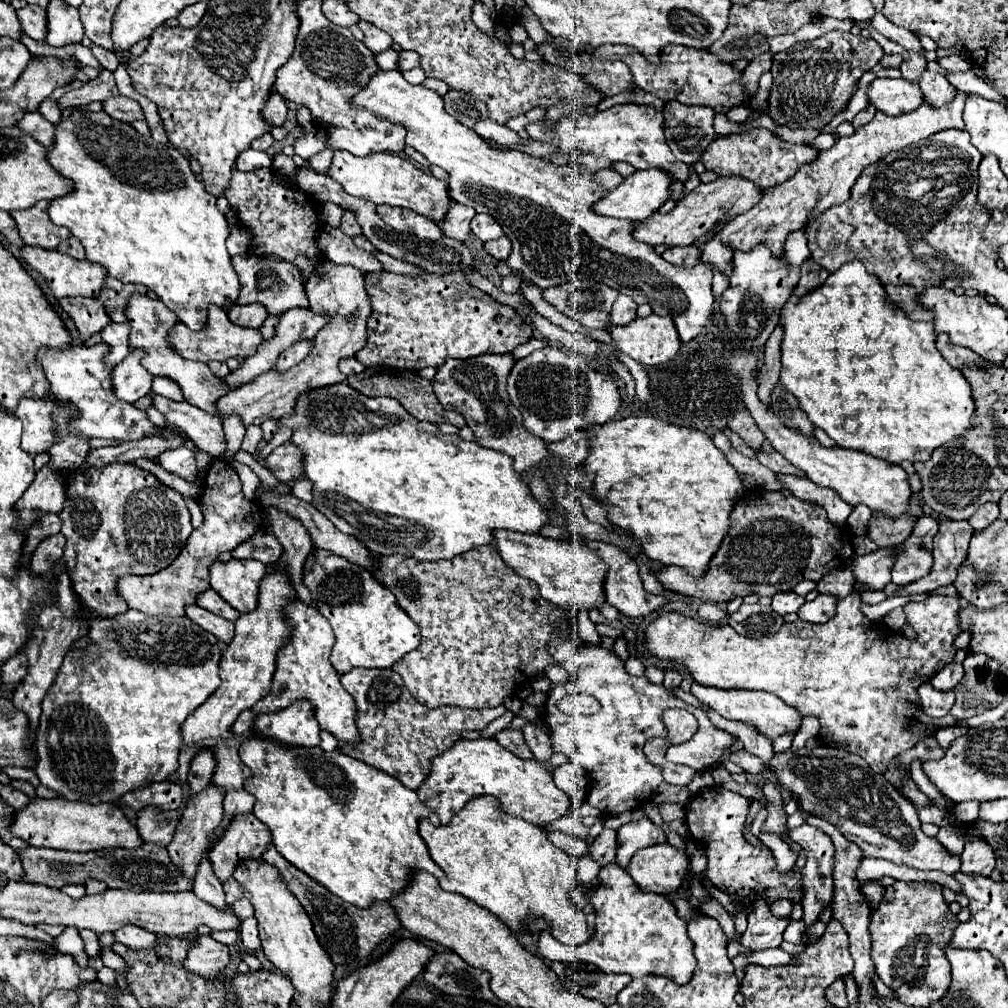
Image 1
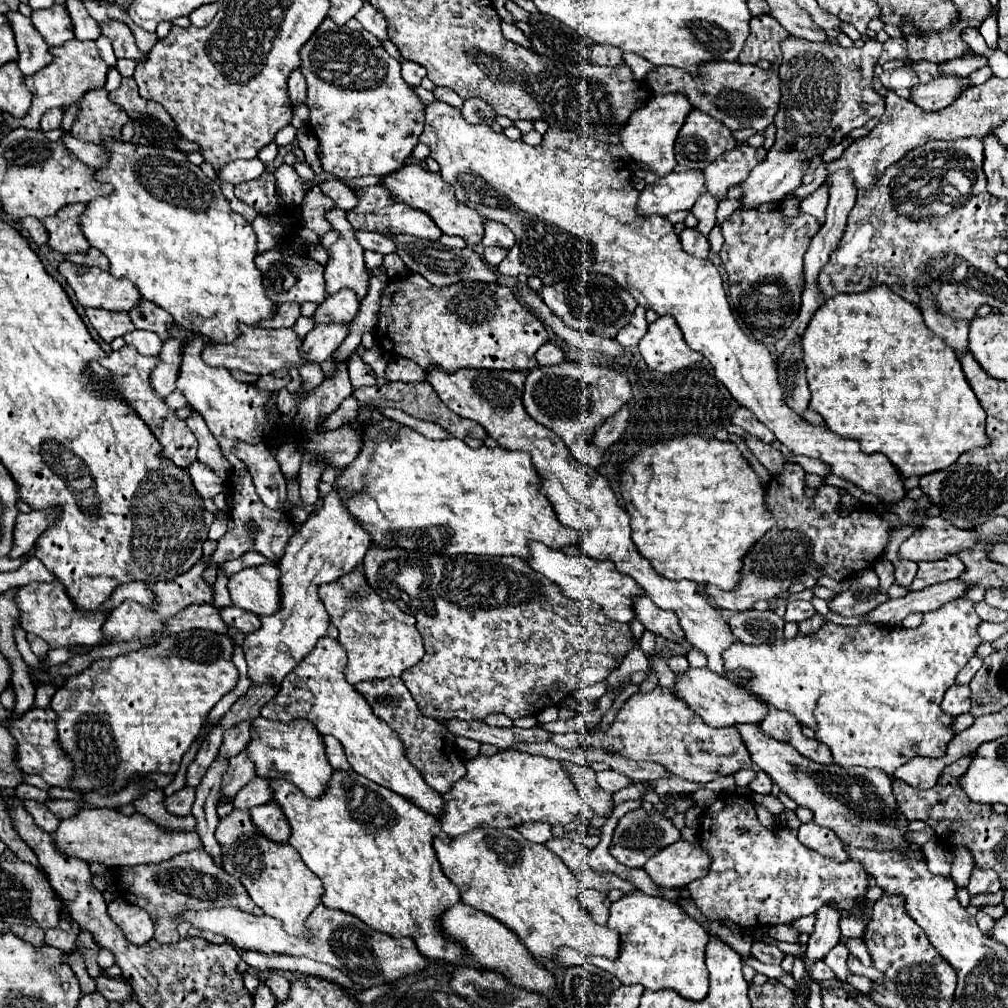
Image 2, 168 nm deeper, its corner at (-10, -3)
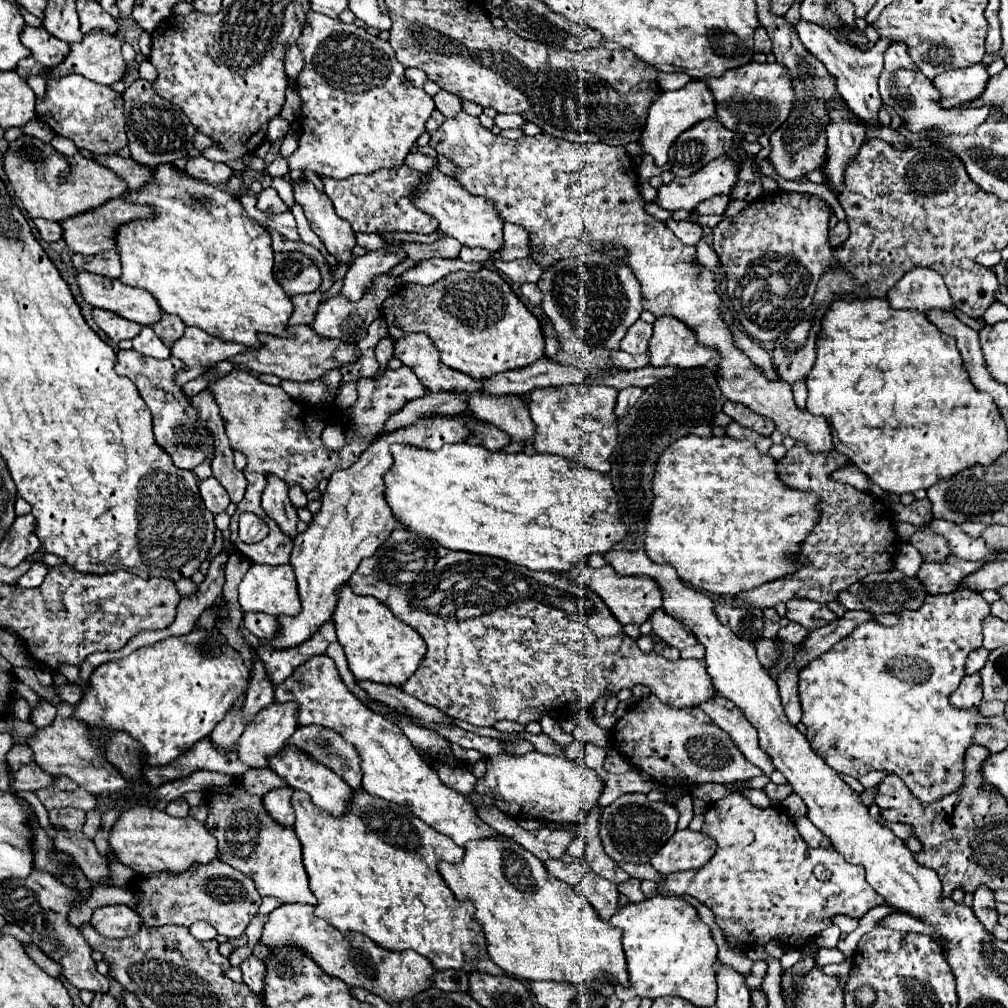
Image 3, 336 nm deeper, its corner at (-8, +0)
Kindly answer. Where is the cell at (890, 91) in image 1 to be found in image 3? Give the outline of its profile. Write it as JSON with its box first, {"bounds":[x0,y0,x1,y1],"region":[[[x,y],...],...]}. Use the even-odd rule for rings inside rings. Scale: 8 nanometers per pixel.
{"bounds":[931,64,989,108],"region":[[[977,64],[965,70],[949,70],[945,74],[939,74],[931,82],[941,94],[939,104],[943,108],[953,108],[981,96],[987,80],[989,80],[987,68],[983,64]]]}

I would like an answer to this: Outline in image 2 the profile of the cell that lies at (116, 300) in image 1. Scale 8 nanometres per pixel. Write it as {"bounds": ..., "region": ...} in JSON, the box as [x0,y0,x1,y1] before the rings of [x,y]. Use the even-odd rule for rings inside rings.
{"bounds":[129,299,173,341],"region":[[[141,299],[141,303],[129,311],[131,321],[135,323],[137,329],[145,329],[145,331],[153,331],[157,333],[163,341],[169,339],[167,337],[167,325],[173,325],[173,317],[171,313],[167,313],[165,309],[161,309],[159,305]]]}

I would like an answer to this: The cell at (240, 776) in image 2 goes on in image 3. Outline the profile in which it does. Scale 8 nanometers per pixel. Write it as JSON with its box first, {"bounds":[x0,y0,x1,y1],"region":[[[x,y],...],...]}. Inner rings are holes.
{"bounds":[237,704,295,768],"region":[[[271,704],[261,710],[237,740],[237,756],[249,768],[265,768],[267,758],[279,752],[295,732],[295,706]]]}

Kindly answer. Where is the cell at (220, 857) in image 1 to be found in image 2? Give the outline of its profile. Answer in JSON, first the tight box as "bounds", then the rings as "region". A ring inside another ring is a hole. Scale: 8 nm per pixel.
{"bounds":[251,801,291,843],"region":[[[275,801],[251,809],[251,819],[259,827],[259,831],[265,833],[265,837],[269,837],[271,841],[285,843],[289,839],[291,827],[287,825],[287,817],[283,817],[283,811],[275,805]]]}

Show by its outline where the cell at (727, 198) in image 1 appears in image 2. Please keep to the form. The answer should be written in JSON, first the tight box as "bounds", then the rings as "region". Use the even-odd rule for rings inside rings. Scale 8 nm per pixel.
{"bounds":[743,35,885,209],"region":[[[789,35],[781,41],[781,107],[775,117],[775,145],[769,149],[765,161],[761,161],[743,187],[743,209],[755,209],[767,201],[779,201],[789,191],[795,191],[815,155],[823,149],[837,145],[853,129],[861,127],[861,121],[881,117],[885,101],[873,91],[873,71],[881,55],[881,43],[869,39],[863,47],[841,47],[829,43],[811,43]]]}

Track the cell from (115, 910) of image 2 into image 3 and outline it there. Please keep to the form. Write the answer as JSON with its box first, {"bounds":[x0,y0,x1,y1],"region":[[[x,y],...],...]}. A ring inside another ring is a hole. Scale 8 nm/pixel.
{"bounds":[91,904,143,938],"region":[[[113,904],[97,908],[91,916],[91,924],[99,930],[99,934],[107,938],[125,938],[137,934],[143,926],[143,920],[133,908]]]}

